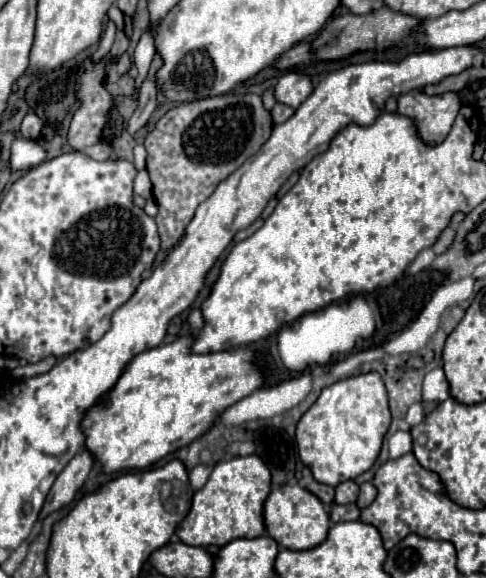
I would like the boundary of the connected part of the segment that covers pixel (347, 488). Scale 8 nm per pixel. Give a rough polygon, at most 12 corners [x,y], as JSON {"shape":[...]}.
{"shape":[[354,480],[336,486],[336,504],[352,504],[358,498]]}

